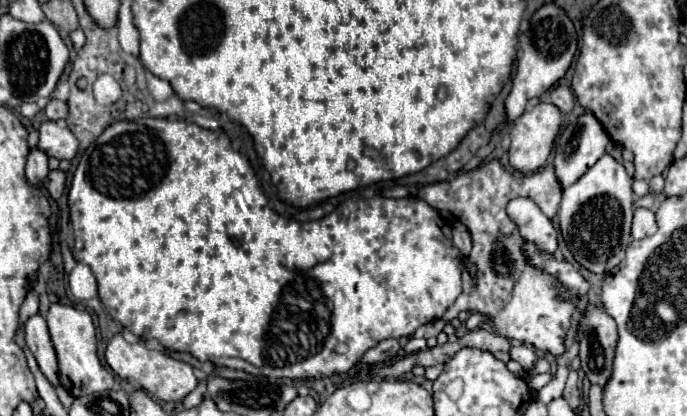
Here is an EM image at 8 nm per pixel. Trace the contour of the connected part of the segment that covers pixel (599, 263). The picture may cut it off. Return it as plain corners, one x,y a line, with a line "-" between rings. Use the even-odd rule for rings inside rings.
608,152
576,184
562,192
558,216
564,240
572,246
574,258
590,272
608,274
624,260
624,252
632,242
632,200
632,178

